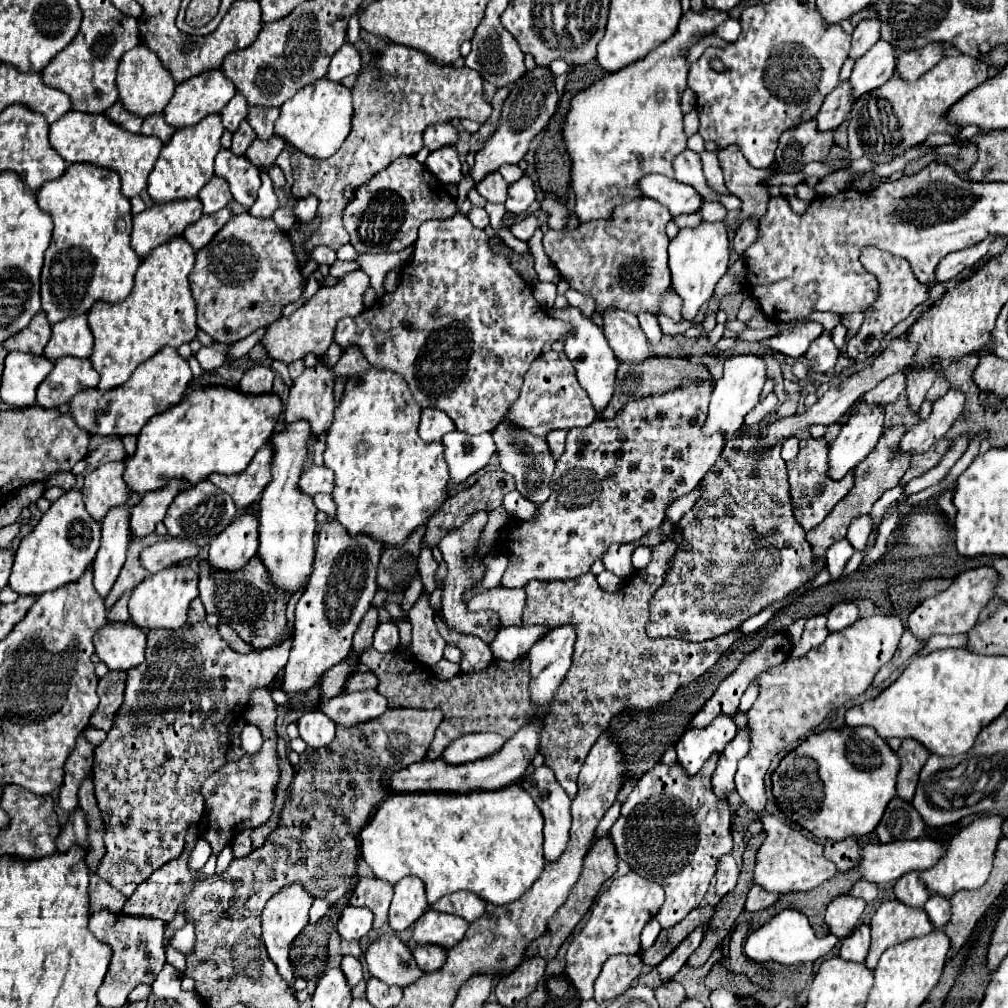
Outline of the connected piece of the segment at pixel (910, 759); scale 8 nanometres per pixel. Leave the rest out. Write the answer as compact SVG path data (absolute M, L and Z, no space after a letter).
M909 738L909 740L903 740L901 748L897 750L897 756L901 762L901 770L897 776L897 796L911 802L919 772L929 758L929 750L923 748L923 744Z

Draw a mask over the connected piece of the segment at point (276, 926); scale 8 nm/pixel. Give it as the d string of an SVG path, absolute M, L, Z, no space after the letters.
M295 882L289 886L283 886L279 892L275 892L275 896L271 896L271 900L265 904L261 920L263 920L263 942L267 946L269 958L275 962L275 966L279 968L279 974L287 980L287 984L293 984L293 966L289 962L289 948L291 942L297 938L297 934L309 924L309 910L313 904L313 896L303 890L303 884Z

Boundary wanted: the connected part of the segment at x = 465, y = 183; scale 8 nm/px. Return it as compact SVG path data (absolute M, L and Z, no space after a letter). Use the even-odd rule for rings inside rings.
M470 172L467 175L463 174L463 179L458 186L458 196L456 199L457 211L459 211L460 205L465 201L468 192L474 188L476 188L476 183L471 178Z

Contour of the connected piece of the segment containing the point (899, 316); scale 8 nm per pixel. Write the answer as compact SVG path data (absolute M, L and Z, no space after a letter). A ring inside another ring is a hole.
M863 248L861 252L861 264L873 272L879 280L879 292L877 292L877 300L875 304L871 304L871 308L867 308L863 314L865 314L865 320L859 328L859 332L847 342L847 356L855 362L865 362L869 360L881 346L881 340L883 336L897 324L901 322L903 318L907 318L911 314L911 310L925 302L927 300L927 292L929 288L925 284L921 284L913 272L911 272L911 266L907 260L903 258L897 258L897 256L891 256L889 252L883 252L879 248Z

